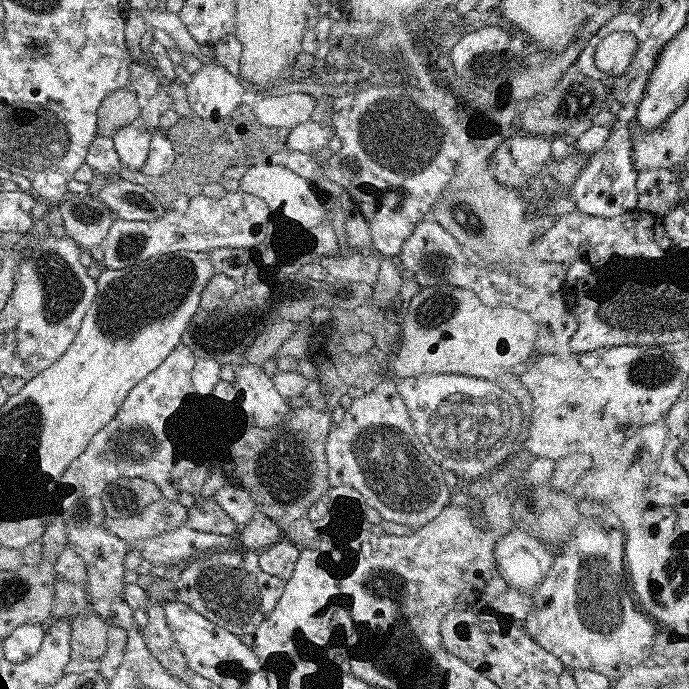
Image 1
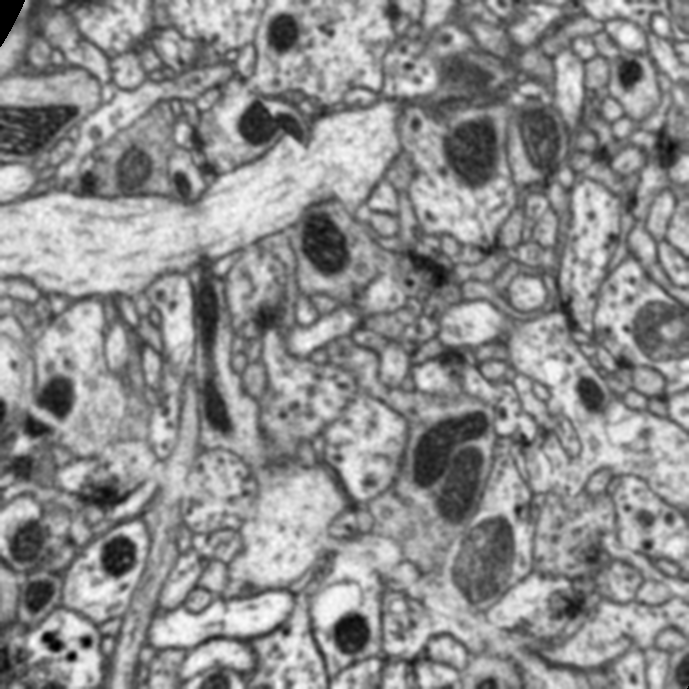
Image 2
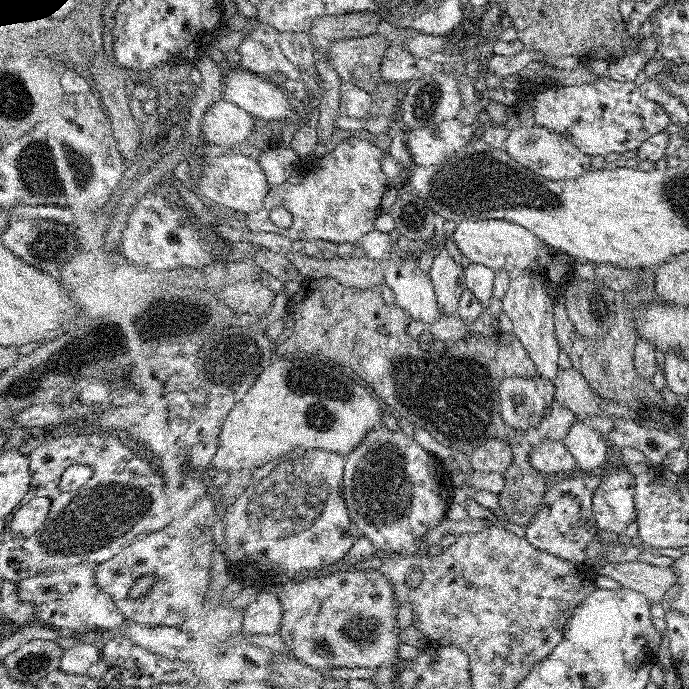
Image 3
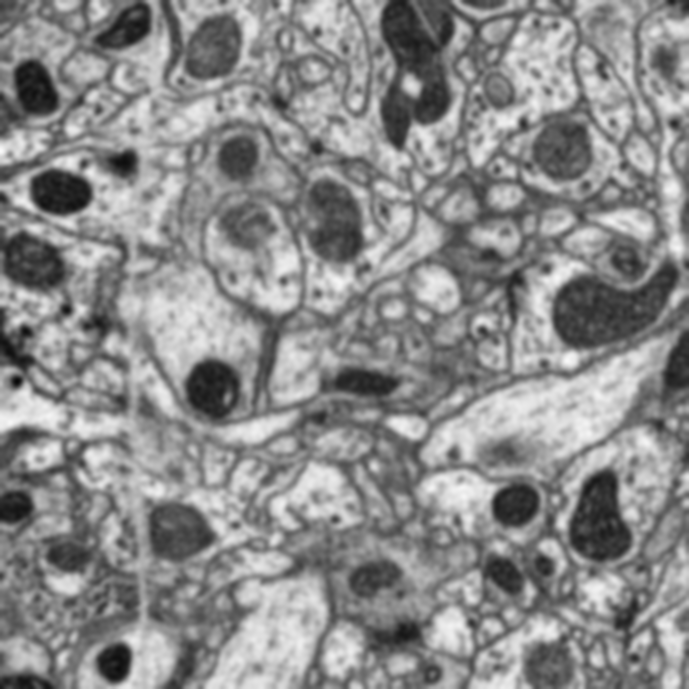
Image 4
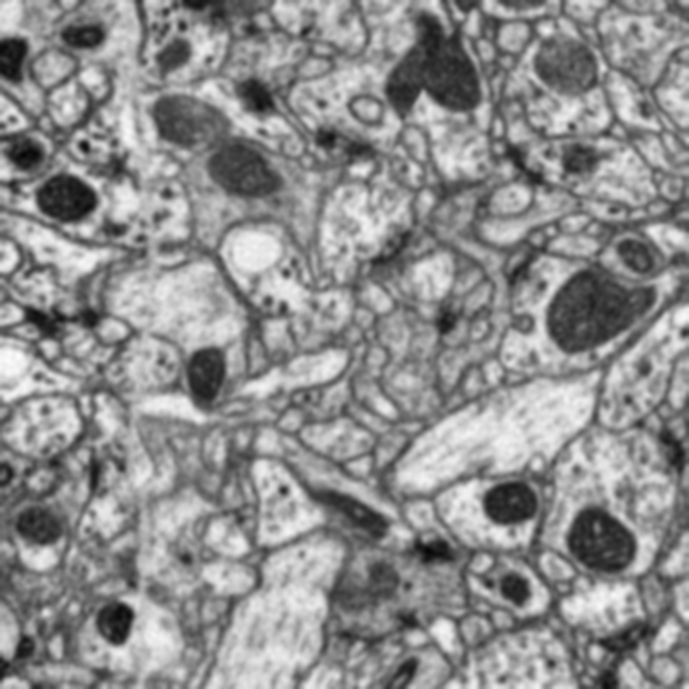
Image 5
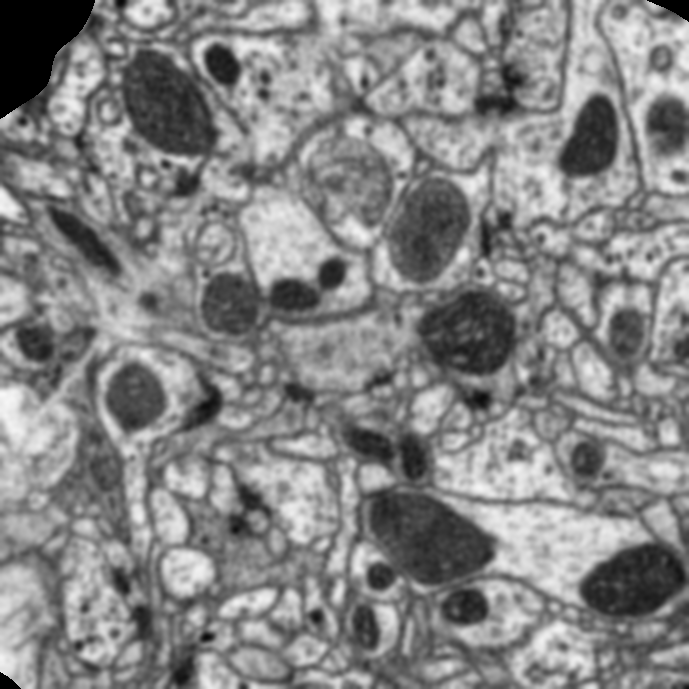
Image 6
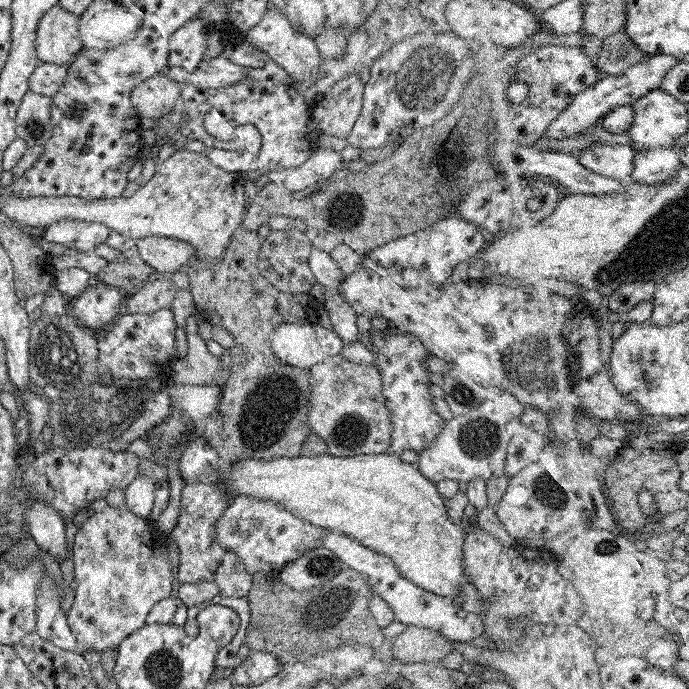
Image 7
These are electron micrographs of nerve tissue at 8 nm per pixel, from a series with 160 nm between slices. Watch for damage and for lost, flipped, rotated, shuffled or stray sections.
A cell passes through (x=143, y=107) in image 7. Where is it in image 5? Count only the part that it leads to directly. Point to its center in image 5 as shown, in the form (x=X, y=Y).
(x=511, y=39)

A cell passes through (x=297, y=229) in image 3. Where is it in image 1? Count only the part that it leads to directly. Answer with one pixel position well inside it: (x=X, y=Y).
(x=236, y=219)

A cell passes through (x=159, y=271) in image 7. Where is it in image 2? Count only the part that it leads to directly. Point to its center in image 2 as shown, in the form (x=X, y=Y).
(x=526, y=291)

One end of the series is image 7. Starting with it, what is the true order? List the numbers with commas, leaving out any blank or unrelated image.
7, 2, 5, 4, 1, 6, 3

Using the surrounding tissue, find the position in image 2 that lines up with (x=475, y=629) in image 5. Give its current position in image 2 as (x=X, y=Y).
(x=142, y=76)

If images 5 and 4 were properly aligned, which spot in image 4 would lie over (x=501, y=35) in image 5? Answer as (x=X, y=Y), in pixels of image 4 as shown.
(x=470, y=39)

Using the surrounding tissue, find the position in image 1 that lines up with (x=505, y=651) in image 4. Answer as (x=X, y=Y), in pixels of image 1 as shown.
(x=78, y=135)

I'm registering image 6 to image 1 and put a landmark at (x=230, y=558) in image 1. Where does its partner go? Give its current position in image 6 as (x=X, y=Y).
(x=592, y=350)

